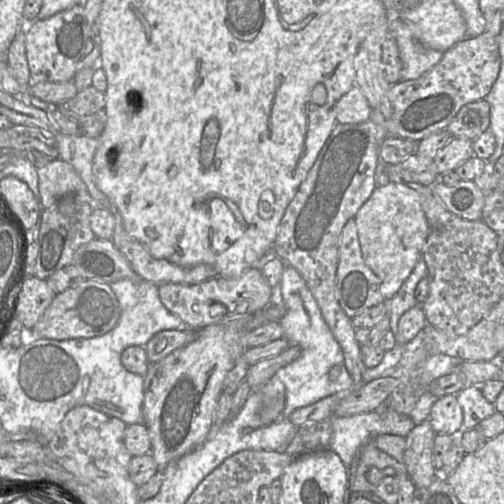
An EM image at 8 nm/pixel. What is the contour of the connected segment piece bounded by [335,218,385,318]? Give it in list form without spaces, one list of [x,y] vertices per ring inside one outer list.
[[[354,218],[344,225],[340,237],[335,296],[349,318],[385,300],[381,292],[381,280],[363,259]]]

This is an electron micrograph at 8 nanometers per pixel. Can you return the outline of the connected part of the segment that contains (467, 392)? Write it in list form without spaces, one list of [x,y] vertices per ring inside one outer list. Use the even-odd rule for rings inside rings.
[[[480,385],[463,388],[456,396],[463,410],[463,427],[475,428],[481,420],[496,412],[494,404],[483,396]]]

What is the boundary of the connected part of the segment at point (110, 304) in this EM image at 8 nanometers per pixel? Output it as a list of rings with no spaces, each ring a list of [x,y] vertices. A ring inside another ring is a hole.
[[[85,280],[57,293],[39,321],[31,329],[36,337],[67,340],[101,336],[112,330],[120,318],[120,305],[110,284]]]

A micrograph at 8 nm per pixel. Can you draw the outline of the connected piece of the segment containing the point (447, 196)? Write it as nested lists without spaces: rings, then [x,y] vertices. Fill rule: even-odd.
[[[438,180],[430,187],[432,193],[453,214],[464,220],[481,220],[484,195],[473,181],[460,180],[455,186],[447,187]]]

